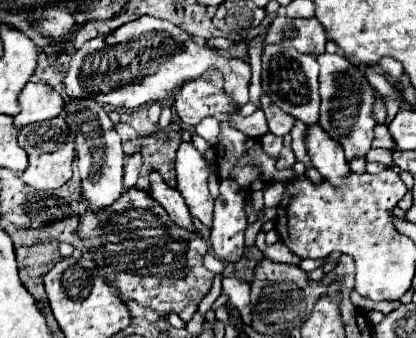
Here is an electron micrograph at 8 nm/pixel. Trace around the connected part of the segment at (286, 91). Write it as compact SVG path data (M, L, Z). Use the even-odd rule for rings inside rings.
M270 44L262 52L262 88L270 96L270 100L288 112L290 116L302 120L306 126L318 124L318 62L312 54L300 54L294 48L282 48Z

